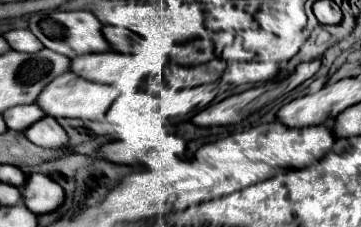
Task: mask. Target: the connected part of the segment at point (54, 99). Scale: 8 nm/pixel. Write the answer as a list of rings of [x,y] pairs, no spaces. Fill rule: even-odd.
[[[71,71],[55,77],[37,97],[37,105],[45,111],[45,114],[55,119],[59,117],[77,117],[77,119],[91,119],[91,121],[103,121],[107,109],[113,103],[113,87],[91,83],[87,79],[81,79],[73,75]]]

